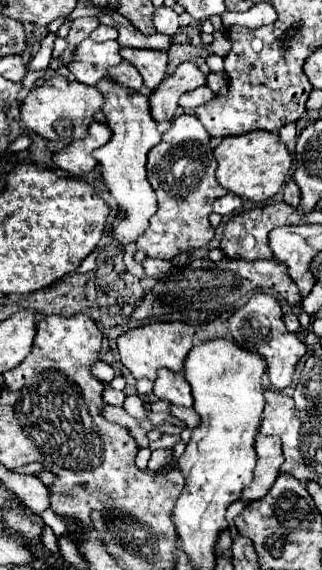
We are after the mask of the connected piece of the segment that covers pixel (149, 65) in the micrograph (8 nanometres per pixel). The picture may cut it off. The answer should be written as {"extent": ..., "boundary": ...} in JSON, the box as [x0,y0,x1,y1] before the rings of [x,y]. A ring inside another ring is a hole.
{"extent":[120,48,168,94],"boundary":[[[122,48],[120,56],[134,64],[142,78],[144,78],[144,92],[152,94],[160,82],[166,78],[166,66],[168,66],[168,54],[160,50],[136,50],[136,48]]]}

